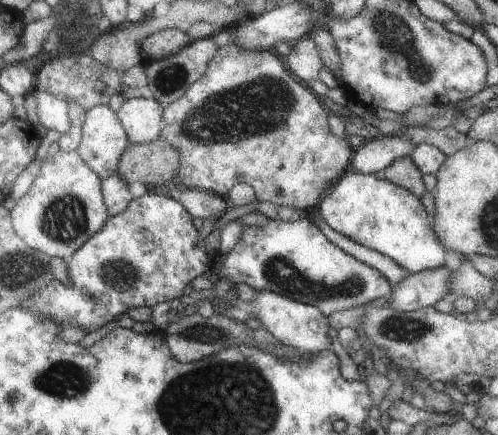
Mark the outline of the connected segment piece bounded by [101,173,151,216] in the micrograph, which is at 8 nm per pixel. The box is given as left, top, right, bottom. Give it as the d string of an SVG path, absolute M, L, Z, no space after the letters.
M116 173L101 181L101 195L110 216L122 212L131 200L148 193L148 190L151 188L139 182L129 185Z

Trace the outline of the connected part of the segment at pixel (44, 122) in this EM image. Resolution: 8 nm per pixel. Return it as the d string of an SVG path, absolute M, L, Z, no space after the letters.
M34 89L33 92L37 100L37 117L40 126L64 134L71 125L68 114L69 104L64 98L44 91Z

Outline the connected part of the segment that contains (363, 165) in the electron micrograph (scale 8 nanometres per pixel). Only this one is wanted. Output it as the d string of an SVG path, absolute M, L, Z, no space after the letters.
M398 133L382 134L365 140L363 145L353 151L350 169L365 175L376 174L397 158L409 156L415 146Z

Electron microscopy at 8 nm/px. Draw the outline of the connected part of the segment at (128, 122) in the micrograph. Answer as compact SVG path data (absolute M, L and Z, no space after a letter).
M125 99L117 115L132 143L149 143L161 136L164 107L156 99Z

